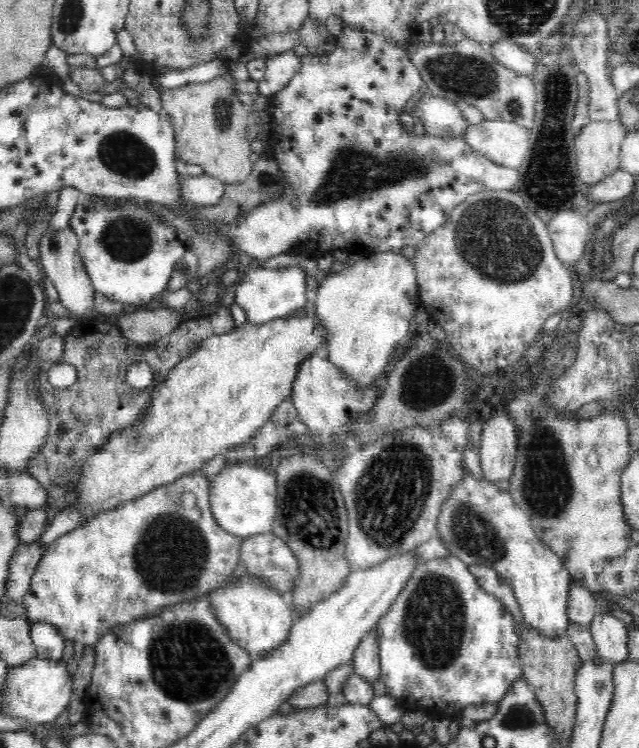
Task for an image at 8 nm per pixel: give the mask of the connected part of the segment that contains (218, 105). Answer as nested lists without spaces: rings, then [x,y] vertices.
[[[228,71],[208,82],[166,89],[161,94],[162,110],[168,112],[174,127],[177,160],[201,166],[204,173],[226,185],[243,182],[253,169],[250,153],[254,147],[246,139],[246,126],[253,118],[238,99],[234,81]]]

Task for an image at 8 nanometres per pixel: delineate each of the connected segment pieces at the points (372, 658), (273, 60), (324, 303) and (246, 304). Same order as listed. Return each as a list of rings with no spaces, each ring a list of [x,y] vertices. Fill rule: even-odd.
[[[372,629],[358,645],[353,654],[355,674],[368,683],[374,683],[380,676],[378,631]]]
[[[293,50],[278,53],[266,58],[266,70],[262,80],[258,81],[259,94],[267,98],[282,90],[301,67],[300,56]]]
[[[400,251],[376,252],[365,255],[358,264],[337,267],[336,272],[328,273],[327,277],[319,282],[313,299],[319,324],[327,331],[323,353],[331,363],[346,373],[348,379],[352,379],[360,387],[384,378],[394,346],[408,334],[410,320],[421,304],[414,268],[413,261],[402,256]]]
[[[254,266],[244,276],[240,277],[238,286],[235,289],[234,302],[238,304],[246,313],[247,322],[260,326],[270,320],[291,315],[298,309],[305,306],[309,299],[306,296],[306,271],[304,267],[289,266],[280,268],[266,268]]]

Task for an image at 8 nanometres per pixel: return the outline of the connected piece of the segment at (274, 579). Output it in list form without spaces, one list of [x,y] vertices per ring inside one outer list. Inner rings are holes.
[[[271,531],[243,539],[241,560],[250,575],[259,577],[278,594],[289,596],[300,576],[294,551]]]

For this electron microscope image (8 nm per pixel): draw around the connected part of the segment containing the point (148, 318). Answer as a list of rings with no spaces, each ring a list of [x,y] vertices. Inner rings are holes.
[[[171,308],[138,310],[128,316],[118,316],[116,326],[127,342],[146,346],[167,338],[184,319],[181,311]]]

